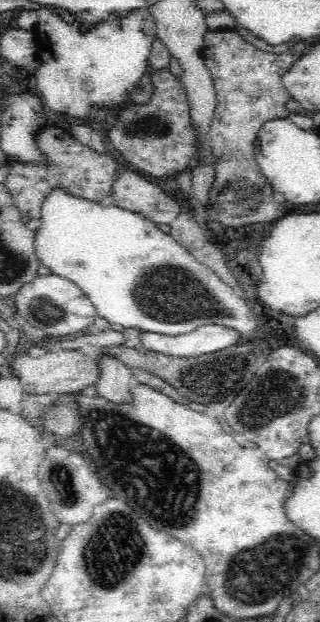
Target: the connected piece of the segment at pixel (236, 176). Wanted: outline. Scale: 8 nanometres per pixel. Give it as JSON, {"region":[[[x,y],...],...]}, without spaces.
{"region":[[[232,29],[208,30],[202,56],[216,91],[216,109],[207,131],[208,153],[217,157],[213,164],[213,188],[209,190],[213,217],[223,226],[231,227],[275,221],[279,217],[279,205],[259,168],[253,142],[265,121],[289,116],[286,103],[292,98],[281,80],[299,56],[292,50],[277,53],[277,49],[257,49]]]}

